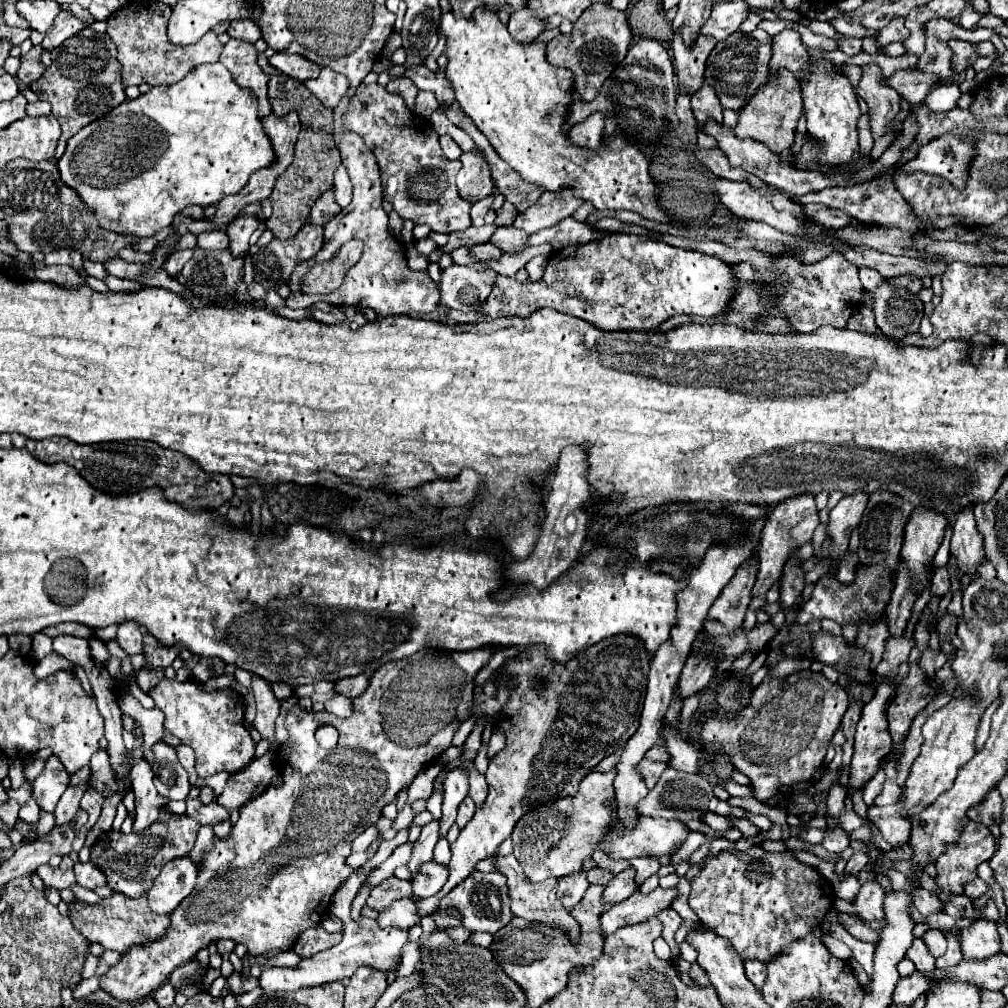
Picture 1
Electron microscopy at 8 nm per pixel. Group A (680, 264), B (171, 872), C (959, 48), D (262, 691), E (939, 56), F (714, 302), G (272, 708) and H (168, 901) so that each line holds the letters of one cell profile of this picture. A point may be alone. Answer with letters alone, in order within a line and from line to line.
A F
B H
C
D G
E

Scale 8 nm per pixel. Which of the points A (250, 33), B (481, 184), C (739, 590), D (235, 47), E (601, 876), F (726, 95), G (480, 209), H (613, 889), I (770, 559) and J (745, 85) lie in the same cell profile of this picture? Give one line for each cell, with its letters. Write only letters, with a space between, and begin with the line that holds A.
A
B
C
D
E
F J
G
H
I

